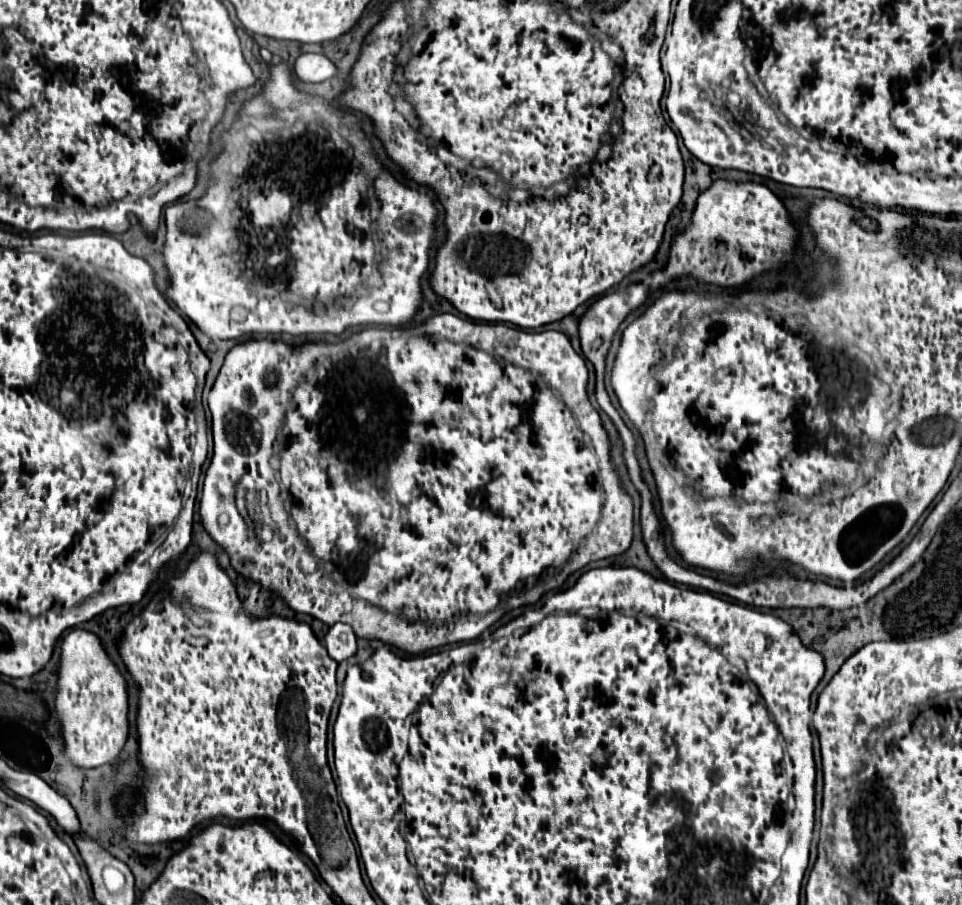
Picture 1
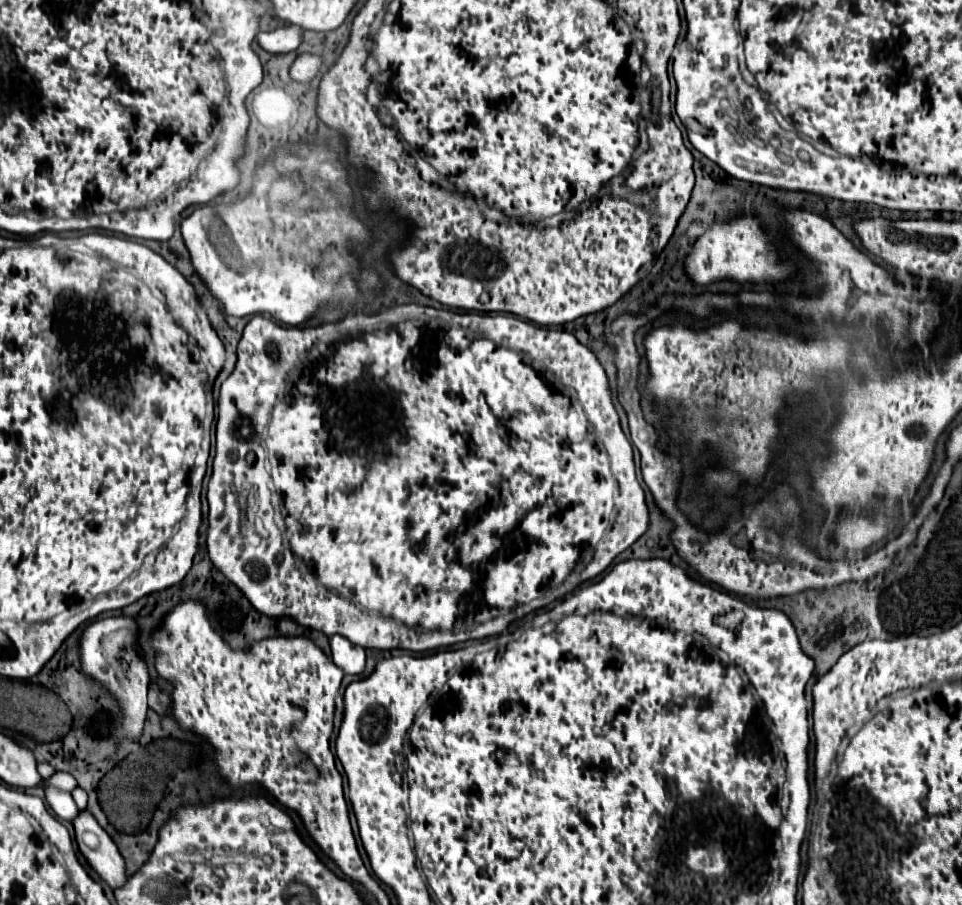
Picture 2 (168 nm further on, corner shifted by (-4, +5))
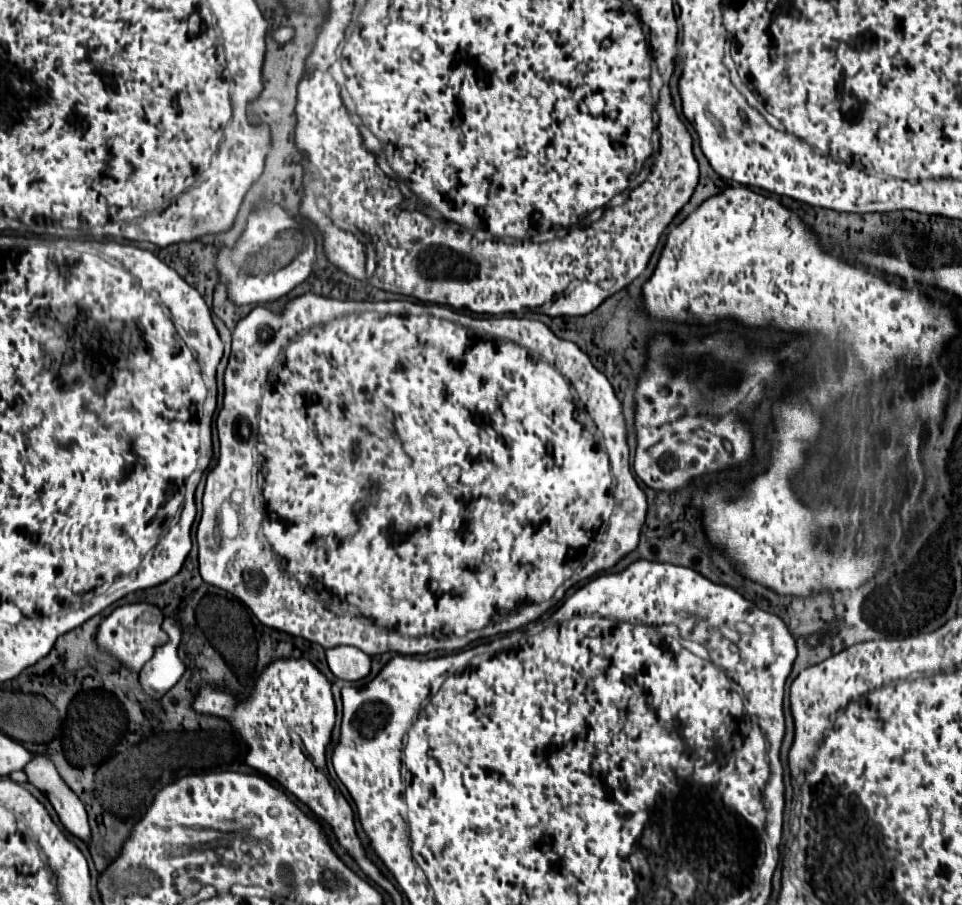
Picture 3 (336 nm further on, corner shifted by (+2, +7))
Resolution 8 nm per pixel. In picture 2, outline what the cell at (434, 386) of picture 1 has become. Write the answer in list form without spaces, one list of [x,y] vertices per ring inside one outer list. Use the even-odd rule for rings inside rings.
[[[403,304],[403,306],[383,308],[381,312],[371,316],[363,312],[347,314],[341,322],[333,322],[333,324],[327,322],[327,326],[323,324],[317,328],[297,328],[297,326],[285,328],[265,316],[253,316],[249,324],[245,326],[243,338],[237,348],[237,366],[231,372],[231,376],[223,382],[219,392],[216,454],[208,483],[207,500],[209,558],[213,566],[247,596],[247,600],[253,604],[253,608],[257,608],[257,612],[269,618],[271,616],[291,618],[297,624],[319,630],[327,636],[341,634],[361,648],[377,648],[377,650],[403,648],[412,652],[445,648],[465,640],[482,640],[502,630],[505,632],[513,620],[522,620],[528,614],[572,592],[575,586],[581,584],[579,574],[587,572],[585,576],[589,580],[601,574],[613,562],[617,554],[627,550],[637,538],[645,534],[647,522],[649,522],[645,494],[641,484],[635,478],[631,442],[625,438],[621,430],[605,370],[587,346],[583,346],[573,334],[565,330],[541,328],[515,315],[507,313],[482,313],[481,315],[479,312],[472,311],[466,311],[465,314],[461,311],[436,309],[431,306],[421,306],[421,304]],[[301,354],[303,358],[299,360]],[[295,362],[299,362],[299,366],[295,366]],[[293,366],[295,370],[291,370]],[[285,376],[287,376],[287,382],[283,382]],[[281,384],[283,388],[279,388]],[[277,392],[279,392],[279,398],[277,398]],[[271,406],[273,406],[273,412],[271,412]],[[251,422],[255,422],[255,434],[259,434],[259,438],[267,438],[265,440],[267,451],[263,446],[259,446],[259,450],[255,450],[255,458],[261,458],[261,460],[257,462],[253,460],[253,464],[251,464],[251,458],[253,458]],[[607,452],[609,452],[609,458],[607,458]],[[267,454],[271,462],[271,472],[268,472],[265,467]],[[270,474],[273,476],[275,490],[283,494],[285,524],[289,526],[287,542],[283,540],[282,533],[272,518],[274,517],[274,509],[271,505],[272,492],[265,477],[268,476],[269,480]],[[226,482],[232,482],[234,485],[240,505],[240,526],[244,535],[242,544],[235,542],[229,536],[227,524],[221,518],[223,506],[225,506],[223,485]],[[611,516],[615,518],[613,522],[611,522]],[[262,539],[268,539],[270,544],[265,544]],[[280,541],[281,544],[276,544]],[[587,544],[593,556],[589,558],[591,562],[583,568],[579,558],[581,558],[581,552],[587,548]],[[597,544],[599,544],[599,552],[597,552]],[[297,558],[299,558],[299,566],[297,566]],[[511,614],[513,614],[513,620],[509,620]],[[499,616],[503,618],[497,620]]]

